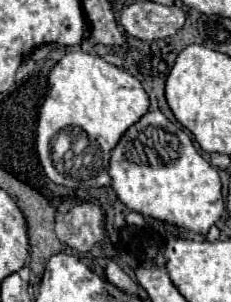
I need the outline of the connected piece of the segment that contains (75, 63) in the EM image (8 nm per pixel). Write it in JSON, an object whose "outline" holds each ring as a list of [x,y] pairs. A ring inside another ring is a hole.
{"outline":[[[68,52],[54,66],[48,76],[48,96],[40,108],[38,116],[38,132],[36,132],[36,150],[40,156],[40,164],[46,176],[60,186],[68,188],[106,188],[112,184],[108,174],[110,154],[116,148],[122,134],[136,124],[148,112],[150,100],[144,92],[142,84],[128,74],[124,68],[108,64],[98,54],[84,52]],[[78,126],[86,136],[88,144],[82,152],[66,158],[62,170],[56,168],[52,160],[54,138],[64,128]]]}

